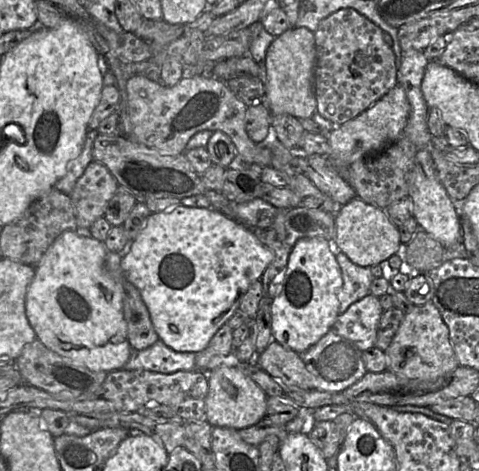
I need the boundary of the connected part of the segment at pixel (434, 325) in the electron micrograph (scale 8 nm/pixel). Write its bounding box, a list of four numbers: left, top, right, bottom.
[385,301,460,381]

